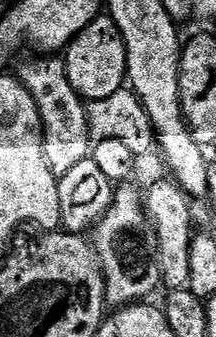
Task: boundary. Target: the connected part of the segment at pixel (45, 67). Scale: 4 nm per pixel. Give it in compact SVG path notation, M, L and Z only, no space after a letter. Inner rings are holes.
M34 55L16 70L17 78L27 89L39 108L43 121L44 153L48 159L48 167L61 175L88 157L92 149L89 131L87 106L78 92L68 83L66 62L58 55Z

